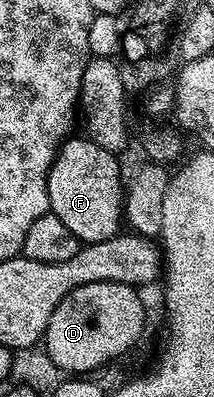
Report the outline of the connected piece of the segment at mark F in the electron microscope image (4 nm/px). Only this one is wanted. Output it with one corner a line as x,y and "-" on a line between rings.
72,135
63,142
51,164
47,176
49,212
61,219
81,243
101,243
118,237
121,232
125,221
125,177
119,174
119,161
116,154
105,151
105,147
97,147
97,143
87,140
86,136

